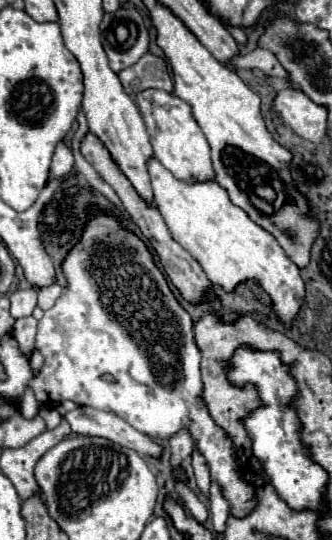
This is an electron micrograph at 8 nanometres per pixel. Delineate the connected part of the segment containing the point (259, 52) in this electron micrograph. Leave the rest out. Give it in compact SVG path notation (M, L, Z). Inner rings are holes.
M255 49L253 53L247 55L237 55L231 65L239 69L261 69L269 77L287 77L287 69L279 63L279 59L267 51L267 49Z

